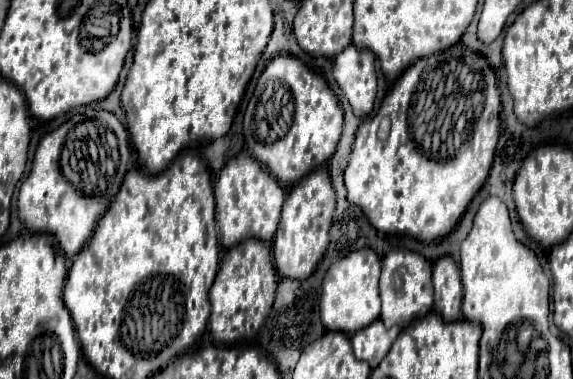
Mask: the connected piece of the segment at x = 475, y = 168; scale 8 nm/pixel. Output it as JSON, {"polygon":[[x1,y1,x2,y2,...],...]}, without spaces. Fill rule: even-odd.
{"polygon":[[455,44,447,50,435,52,427,58,419,58,415,64,411,64,395,82,395,86,389,90,389,94,383,98,379,112,361,122,357,134,355,134,355,142,353,142,353,152,349,158,349,166,345,170,345,186,347,186,347,198,351,198,353,204,361,206,361,210,367,214,369,222,379,230,379,232,387,232,387,234,407,234,413,238,419,238,423,242,433,242,437,238,443,238,445,234,449,234,455,224,459,222,459,218,463,216,463,212,467,210,469,202,473,200,473,196,479,192,479,188,483,186,491,164,493,164,493,156,495,156,495,146,499,140,499,88,497,88,497,76,493,72,493,68,489,66,487,58,483,54,477,54,461,44]]}

